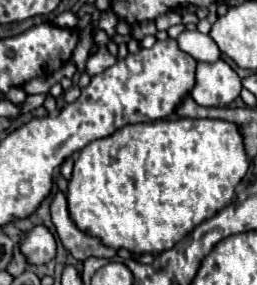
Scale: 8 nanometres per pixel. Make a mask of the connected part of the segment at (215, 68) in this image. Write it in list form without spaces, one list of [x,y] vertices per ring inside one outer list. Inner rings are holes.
[[[217,60],[213,64],[197,64],[197,84],[191,90],[191,98],[199,106],[227,106],[239,98],[241,78],[225,62]]]

